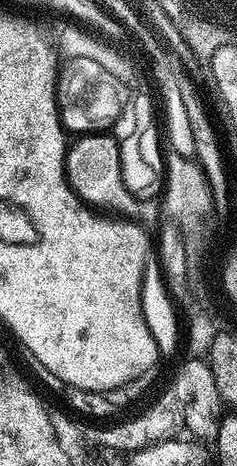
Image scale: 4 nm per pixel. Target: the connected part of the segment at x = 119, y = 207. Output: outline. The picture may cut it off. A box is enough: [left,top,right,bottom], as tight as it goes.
[65,131,160,231]

